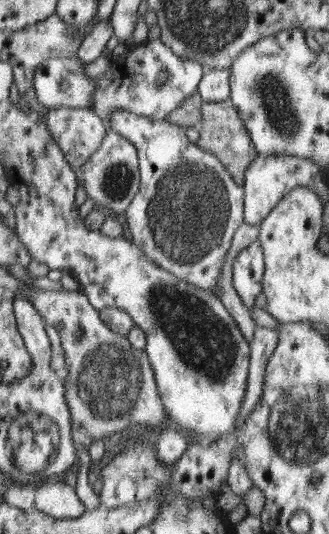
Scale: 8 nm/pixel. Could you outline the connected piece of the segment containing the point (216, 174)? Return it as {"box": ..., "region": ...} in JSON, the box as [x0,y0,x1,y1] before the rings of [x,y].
{"box":[108,109,246,293],"region":[[[115,109],[108,123],[110,129],[131,140],[139,150],[142,182],[138,193],[132,198],[131,205],[125,211],[132,242],[143,248],[156,265],[166,268],[196,287],[216,293],[216,282],[229,253],[232,235],[238,225],[243,225],[242,209],[246,206],[246,192],[213,152],[207,152],[198,144],[190,142],[184,129],[167,119],[152,120]]]}

